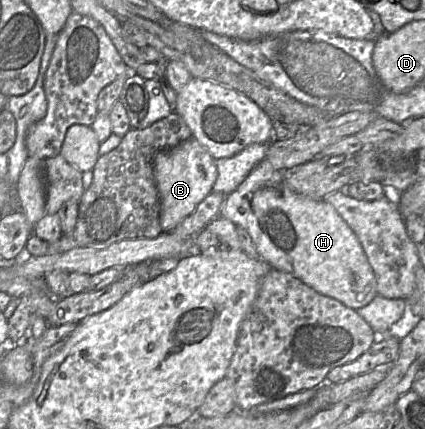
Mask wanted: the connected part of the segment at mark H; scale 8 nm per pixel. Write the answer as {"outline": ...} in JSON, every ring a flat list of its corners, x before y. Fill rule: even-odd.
{"outline":[[262,160,256,167,252,169,246,179,236,188,236,190,227,195,220,215,232,221,236,226,242,227,250,234,260,258,266,261,273,269,293,275,314,289,316,292,337,300,353,310,358,310,365,307,376,296,378,296,375,273,368,261,361,243,359,242,353,230,342,219,336,209,326,201,326,199,314,199,291,191,285,184,283,171,275,169,268,160]]}

